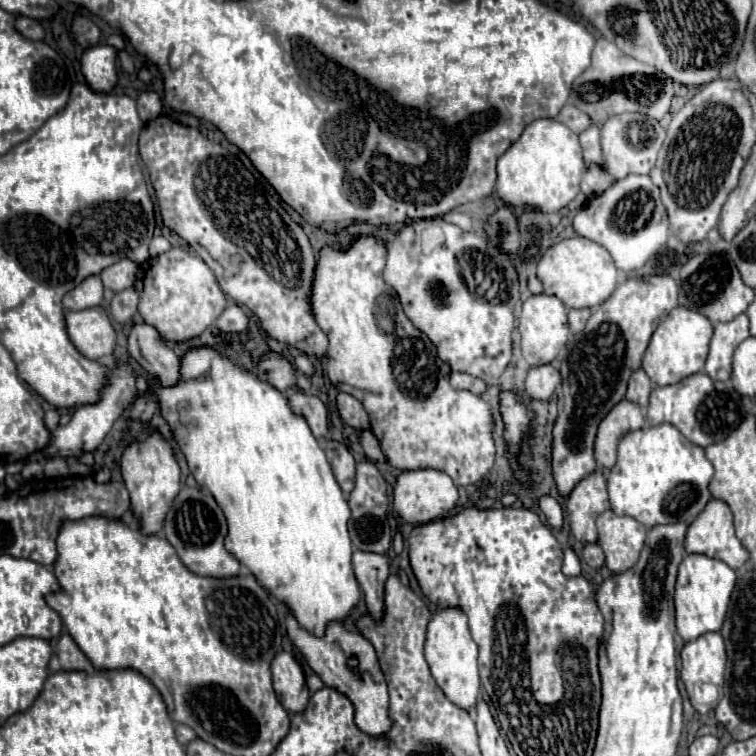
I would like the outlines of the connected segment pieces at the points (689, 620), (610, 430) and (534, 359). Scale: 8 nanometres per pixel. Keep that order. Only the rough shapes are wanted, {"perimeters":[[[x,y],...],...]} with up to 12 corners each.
{"perimeters":[[[688,554],[676,582],[676,630],[690,642],[722,628],[736,574]],[[620,400],[598,424],[594,458],[616,462],[618,440],[644,426],[640,406]],[[548,294],[528,296],[520,350],[550,364],[568,340],[568,310]]]}

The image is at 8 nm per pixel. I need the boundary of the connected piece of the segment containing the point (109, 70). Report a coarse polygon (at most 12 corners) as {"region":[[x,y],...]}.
{"region":[[90,48],[82,74],[96,92],[116,84],[116,48]]}

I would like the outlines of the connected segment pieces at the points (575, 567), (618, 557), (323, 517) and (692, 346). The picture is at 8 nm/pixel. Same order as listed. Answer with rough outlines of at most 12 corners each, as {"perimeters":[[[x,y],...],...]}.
{"perimeters":[[[572,548],[564,550],[562,572],[566,576],[580,576],[580,560]],[[602,512],[596,526],[606,568],[632,568],[646,526],[630,516]],[[216,350],[162,416],[226,550],[302,628],[360,602],[350,508],[284,396]],[[678,306],[654,330],[642,368],[656,386],[704,370],[710,320]]]}

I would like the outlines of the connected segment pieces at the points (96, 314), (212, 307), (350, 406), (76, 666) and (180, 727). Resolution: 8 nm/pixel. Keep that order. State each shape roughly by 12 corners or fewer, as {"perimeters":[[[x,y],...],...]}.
{"perimeters":[[[102,306],[66,312],[76,348],[100,360],[116,332]],[[176,246],[140,266],[140,318],[162,340],[200,336],[226,296]],[[338,394],[342,420],[356,430],[370,428],[368,414],[354,396]],[[72,638],[54,646],[48,672],[94,672]],[[176,724],[176,738],[180,744],[188,744],[196,738],[190,726]]]}

